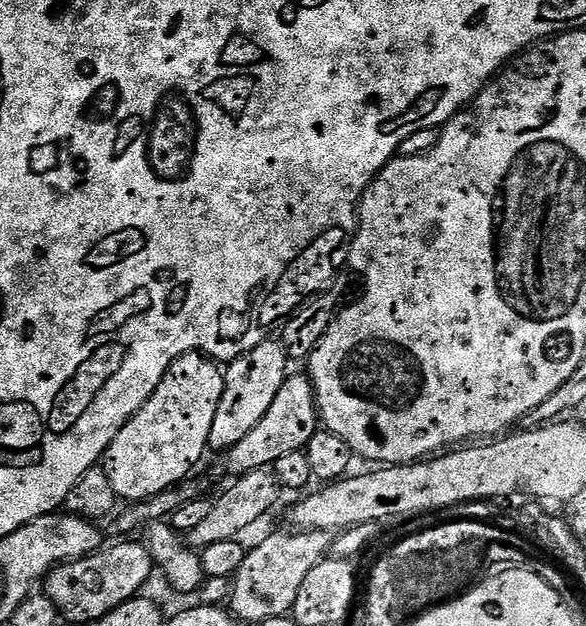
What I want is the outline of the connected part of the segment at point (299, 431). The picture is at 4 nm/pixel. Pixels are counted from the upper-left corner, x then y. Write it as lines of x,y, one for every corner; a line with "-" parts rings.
288,375
281,391
277,391
277,399
273,399
269,411
265,411
265,419
261,419
261,423
257,423
257,427
253,427
253,431
249,431
249,435
241,439
241,443
222,454
223,469
231,473
232,478
237,478
244,477
254,469
273,467
277,459
289,455
289,451
306,450
309,439
313,439
313,435
318,433
320,428
319,404
315,401
315,386
310,376

